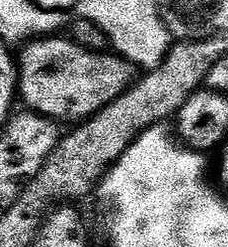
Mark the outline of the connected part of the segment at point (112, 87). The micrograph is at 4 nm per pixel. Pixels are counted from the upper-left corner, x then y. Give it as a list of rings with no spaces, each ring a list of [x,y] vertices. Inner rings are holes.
[[[47,36],[22,47],[24,50],[23,62],[21,58],[19,90],[21,98],[31,105],[28,107],[44,119],[56,118],[59,122],[79,124],[91,118],[97,111],[105,109],[113,100],[117,100],[123,95],[124,90],[132,85],[133,67],[126,58],[114,52],[88,50],[87,47],[79,45],[70,37],[67,37],[68,39],[59,37],[63,36]]]

